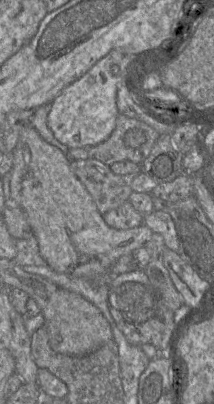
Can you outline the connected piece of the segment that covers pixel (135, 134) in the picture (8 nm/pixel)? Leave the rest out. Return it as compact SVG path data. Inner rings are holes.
M118 114L115 128L105 141L90 147L68 148L68 156L70 160L94 158L108 166L125 160L141 164L158 138L158 132L148 124Z

